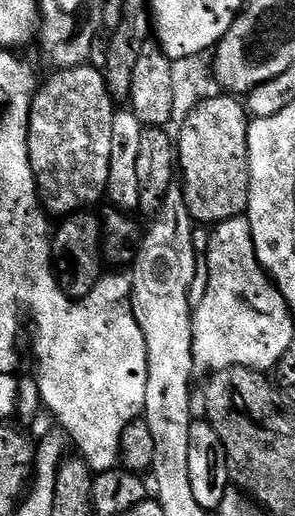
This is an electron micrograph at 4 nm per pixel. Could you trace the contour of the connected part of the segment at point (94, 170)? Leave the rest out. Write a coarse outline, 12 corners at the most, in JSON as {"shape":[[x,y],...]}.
{"shape":[[90,64],[35,91],[39,200],[64,218],[106,197],[114,98]]}

